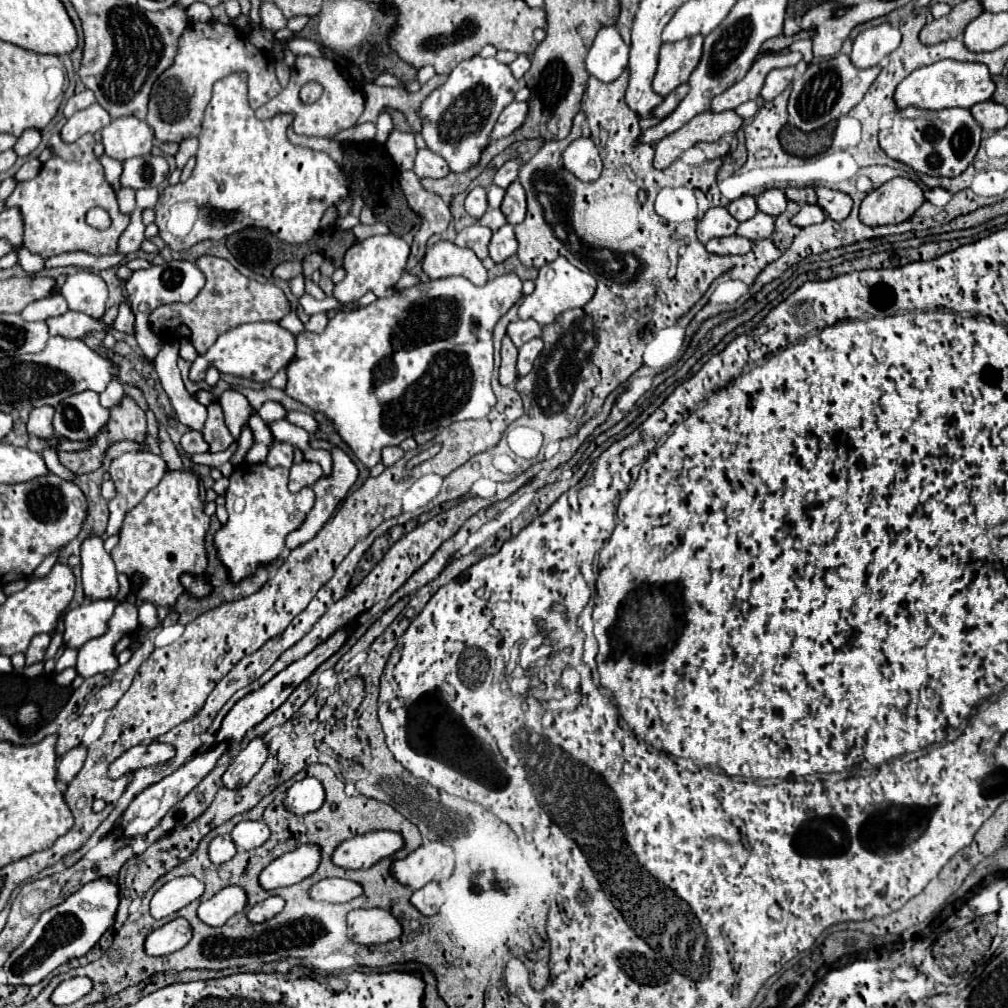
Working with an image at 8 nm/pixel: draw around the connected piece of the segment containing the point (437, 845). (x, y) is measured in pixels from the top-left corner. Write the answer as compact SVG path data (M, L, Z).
M425 842L407 858L393 862L393 876L409 886L411 890L419 890L429 882L441 882L453 874L455 868L455 852L447 844L441 842Z

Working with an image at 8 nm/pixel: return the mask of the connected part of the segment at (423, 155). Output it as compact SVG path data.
M425 148L425 150L417 152L417 162L415 162L413 172L419 178L443 178L443 176L449 174L449 166L447 166L447 162L441 156L431 154Z

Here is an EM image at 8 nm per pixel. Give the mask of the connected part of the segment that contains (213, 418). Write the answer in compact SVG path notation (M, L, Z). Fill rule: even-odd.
M213 400L207 406L207 412L209 412L209 416L207 416L207 422L205 422L205 428L203 428L203 438L209 442L211 452L221 452L221 450L231 446L233 436L225 428L223 412L221 412L221 406L219 406L217 400Z

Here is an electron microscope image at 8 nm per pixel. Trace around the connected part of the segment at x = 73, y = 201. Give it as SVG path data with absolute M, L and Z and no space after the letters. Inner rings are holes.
M53 134L47 146L51 148L51 158L41 166L41 172L29 182L19 182L5 204L5 208L15 206L21 210L25 224L23 246L43 258L71 250L83 250L93 256L115 254L119 236L129 226L129 216L119 210L115 192L103 178L103 168L93 154L93 134L85 134L71 144L63 142L59 134ZM93 206L101 206L111 214L111 226L107 230L95 230L85 222L85 212Z

